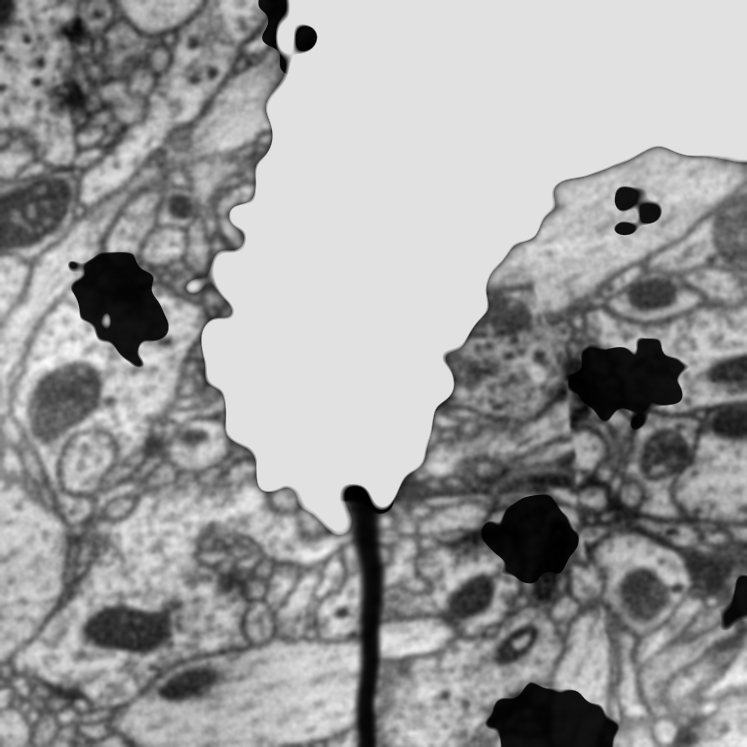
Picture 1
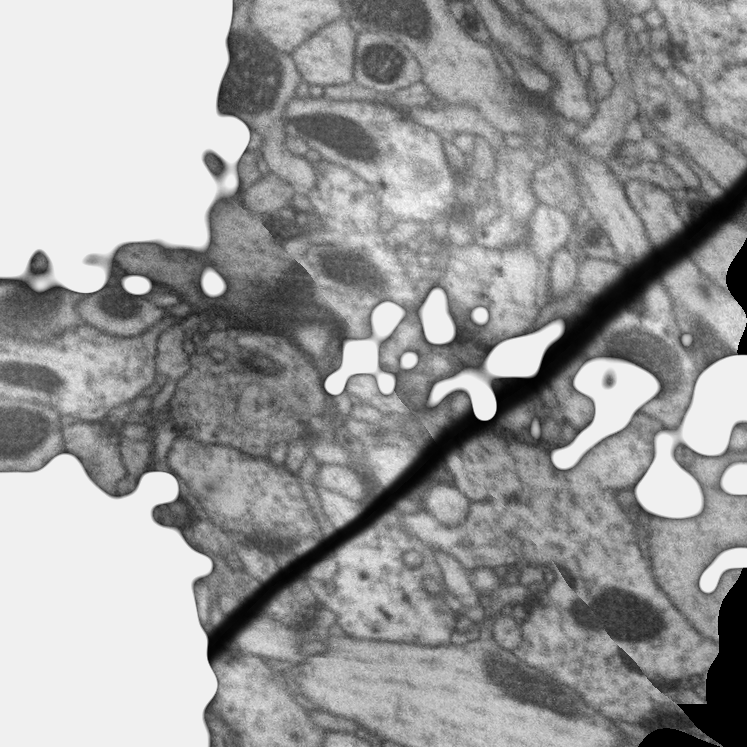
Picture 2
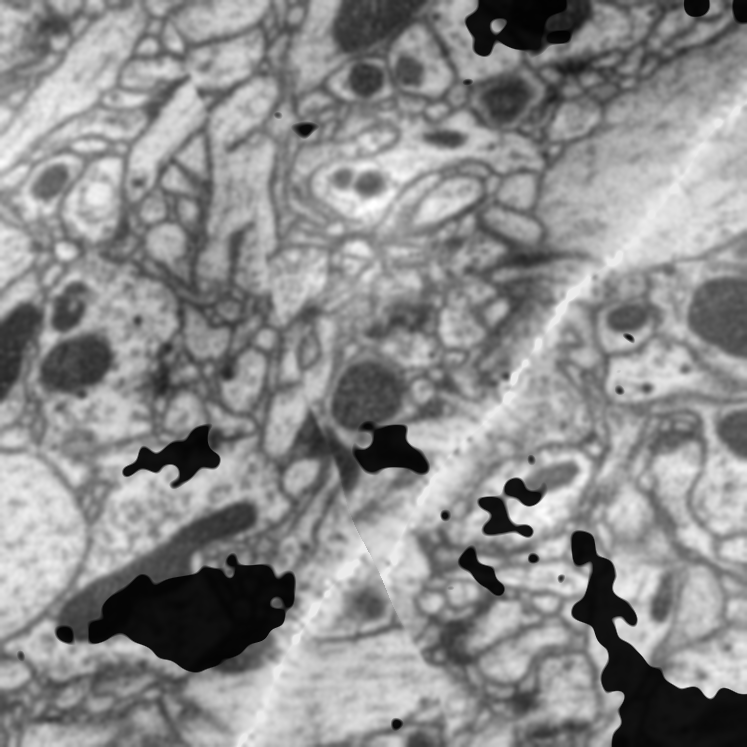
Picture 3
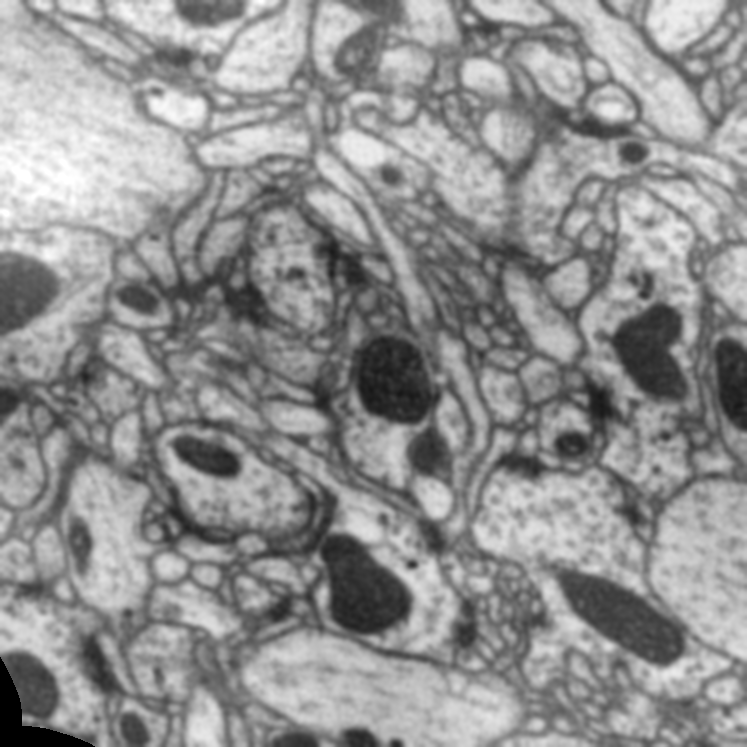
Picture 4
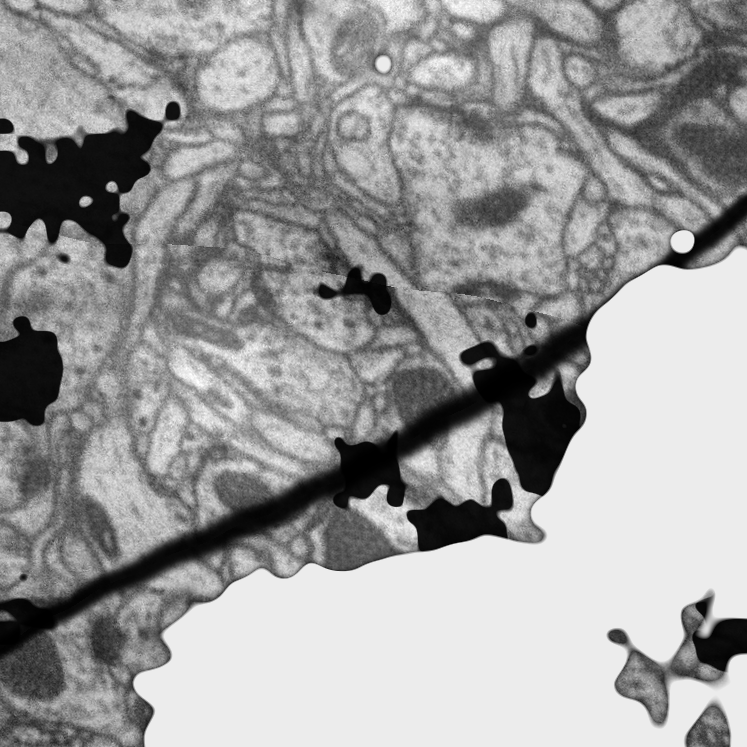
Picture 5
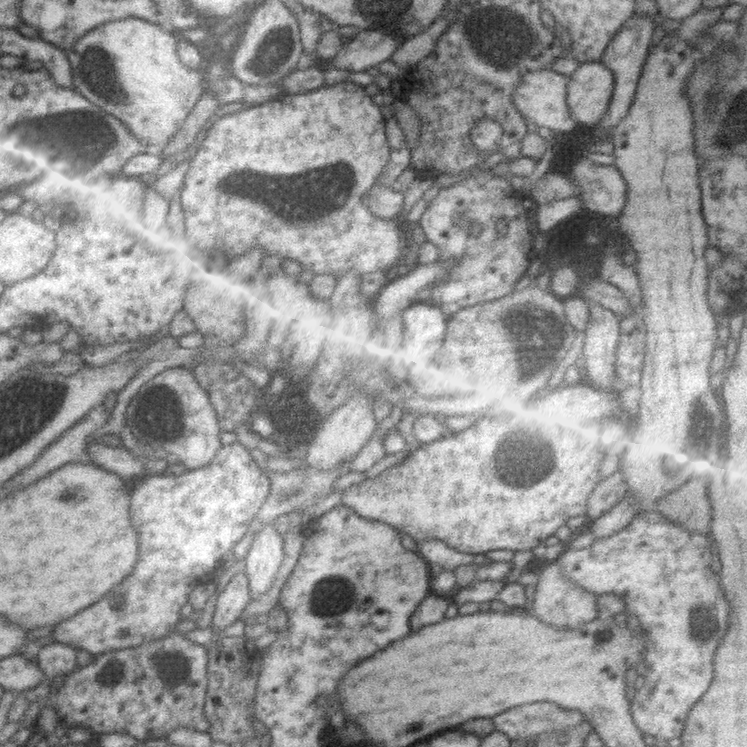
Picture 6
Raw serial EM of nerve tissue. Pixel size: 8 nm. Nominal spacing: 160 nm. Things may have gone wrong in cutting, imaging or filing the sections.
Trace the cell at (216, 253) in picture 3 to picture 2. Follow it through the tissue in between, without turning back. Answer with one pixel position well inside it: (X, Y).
(513, 195)

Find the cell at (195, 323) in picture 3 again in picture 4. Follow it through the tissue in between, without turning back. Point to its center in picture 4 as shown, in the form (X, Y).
(541, 376)

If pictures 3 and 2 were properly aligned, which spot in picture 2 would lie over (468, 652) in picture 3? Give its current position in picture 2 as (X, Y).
(271, 617)

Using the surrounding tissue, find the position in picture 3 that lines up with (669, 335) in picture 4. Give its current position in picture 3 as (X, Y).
(78, 307)

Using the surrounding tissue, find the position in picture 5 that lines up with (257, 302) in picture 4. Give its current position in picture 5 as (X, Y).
(282, 320)

